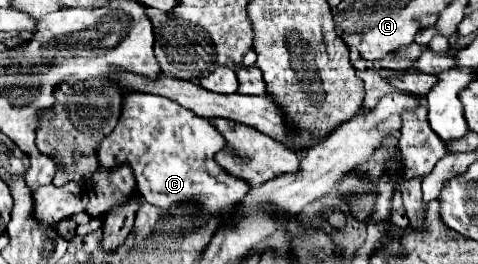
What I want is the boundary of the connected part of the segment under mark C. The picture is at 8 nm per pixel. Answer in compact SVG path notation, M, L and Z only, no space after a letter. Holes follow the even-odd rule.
M125 91L119 121L115 129L95 147L95 153L99 167L107 171L129 165L135 175L139 195L147 203L185 217L187 231L199 231L211 221L217 221L217 227L227 225L235 215L239 215L243 197L251 189L245 179L229 175L215 161L215 155L223 149L227 149L227 143L209 119L197 117L171 99ZM187 203L195 207L185 211L183 205Z

